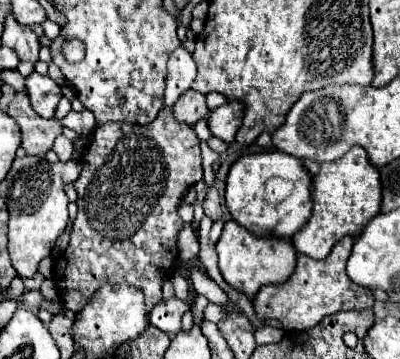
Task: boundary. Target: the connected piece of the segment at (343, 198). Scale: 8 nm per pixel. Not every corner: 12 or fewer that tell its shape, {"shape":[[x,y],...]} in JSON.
{"shape":[[366,150],[324,162],[312,216],[292,238],[324,260],[380,214],[380,174]]}

